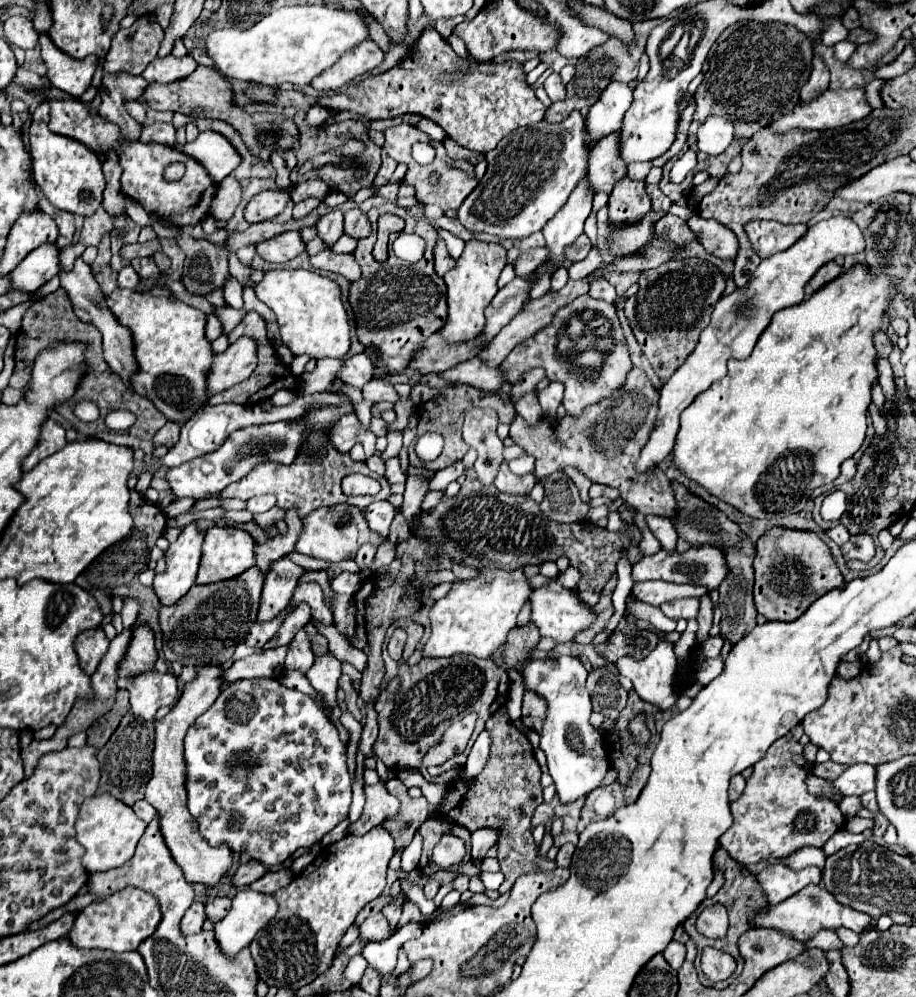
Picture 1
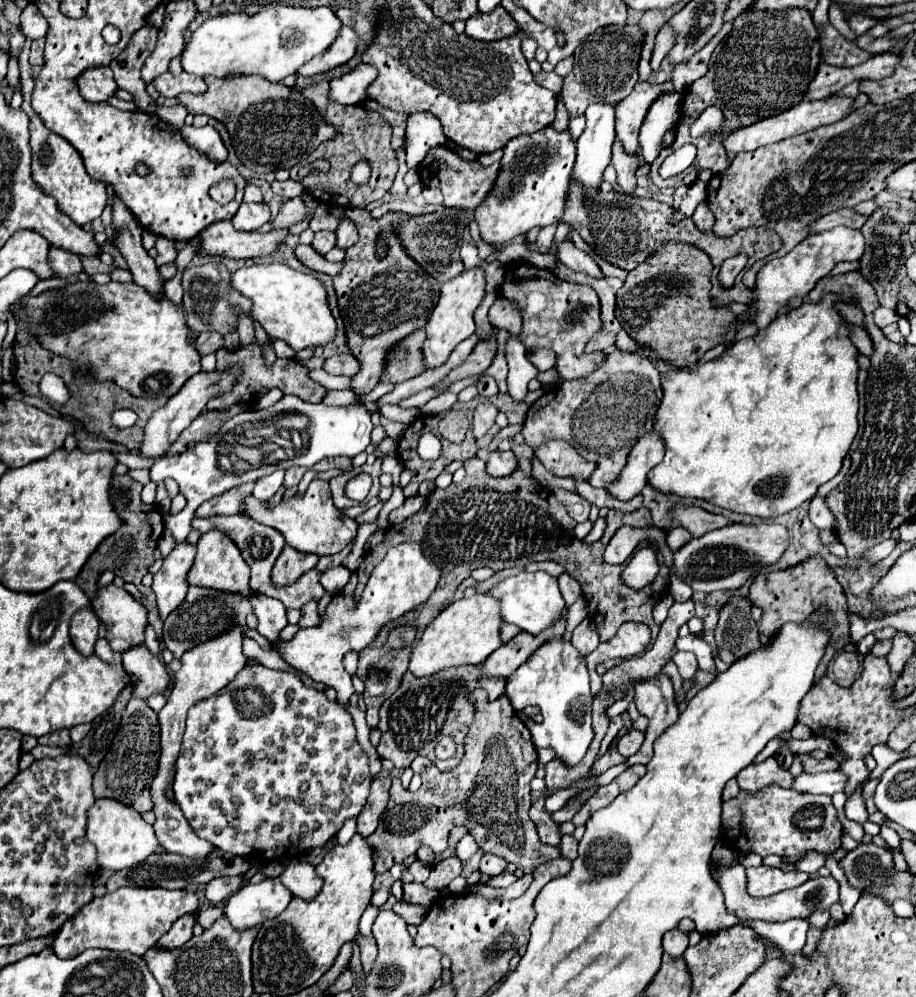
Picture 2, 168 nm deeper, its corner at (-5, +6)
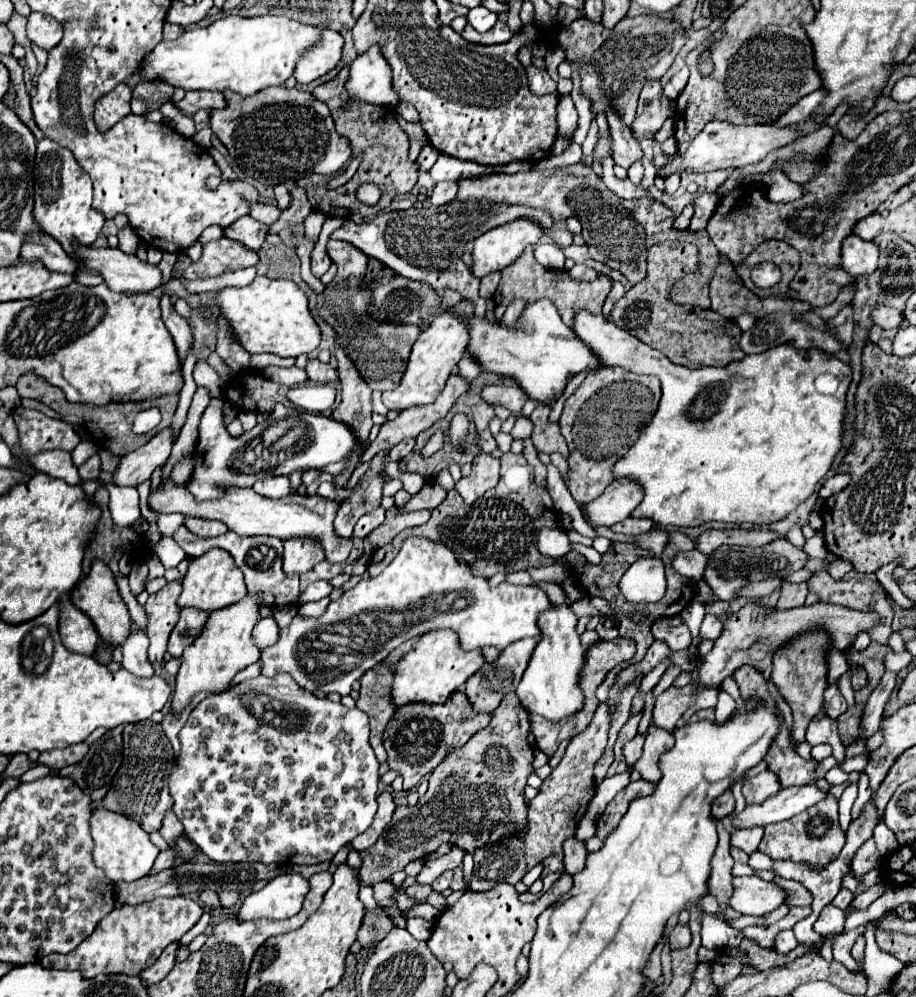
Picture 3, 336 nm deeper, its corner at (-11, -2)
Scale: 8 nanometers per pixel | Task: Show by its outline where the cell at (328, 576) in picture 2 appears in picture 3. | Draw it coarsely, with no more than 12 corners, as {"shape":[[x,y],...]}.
{"shape":[[327,580],[313,582],[301,592],[299,604],[317,602],[329,596]]}

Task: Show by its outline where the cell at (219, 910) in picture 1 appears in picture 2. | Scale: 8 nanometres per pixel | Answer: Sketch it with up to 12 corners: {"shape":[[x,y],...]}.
{"shape":[[219,906],[199,910],[199,924],[209,928],[223,910]]}

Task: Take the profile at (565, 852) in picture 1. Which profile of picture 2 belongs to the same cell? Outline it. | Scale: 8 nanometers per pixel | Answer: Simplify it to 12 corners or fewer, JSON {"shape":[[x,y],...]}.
{"shape":[[563,836],[559,848],[563,858],[577,858],[577,840]]}

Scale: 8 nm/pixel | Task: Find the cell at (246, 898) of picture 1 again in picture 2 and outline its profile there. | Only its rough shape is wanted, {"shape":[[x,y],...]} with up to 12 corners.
{"shape":[[279,878],[249,882],[223,912],[235,930],[279,916],[291,896]]}

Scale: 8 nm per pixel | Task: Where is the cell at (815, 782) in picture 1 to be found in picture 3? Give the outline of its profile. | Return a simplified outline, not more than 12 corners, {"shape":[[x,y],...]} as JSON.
{"shape":[[769,770],[743,782],[747,802],[759,804],[777,794],[777,776]]}

